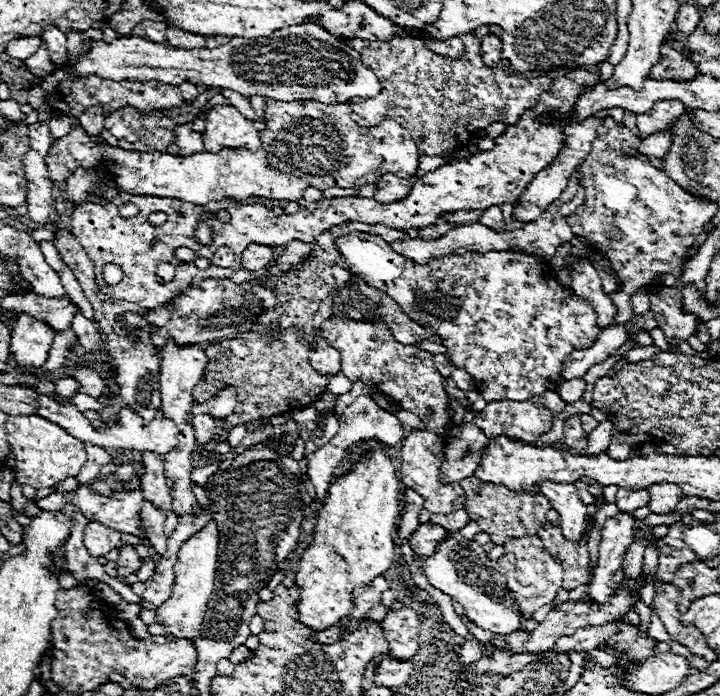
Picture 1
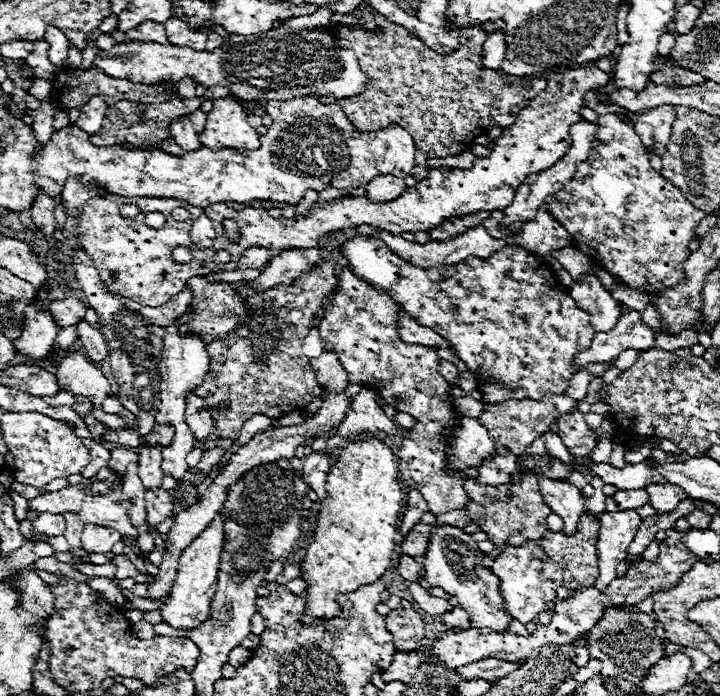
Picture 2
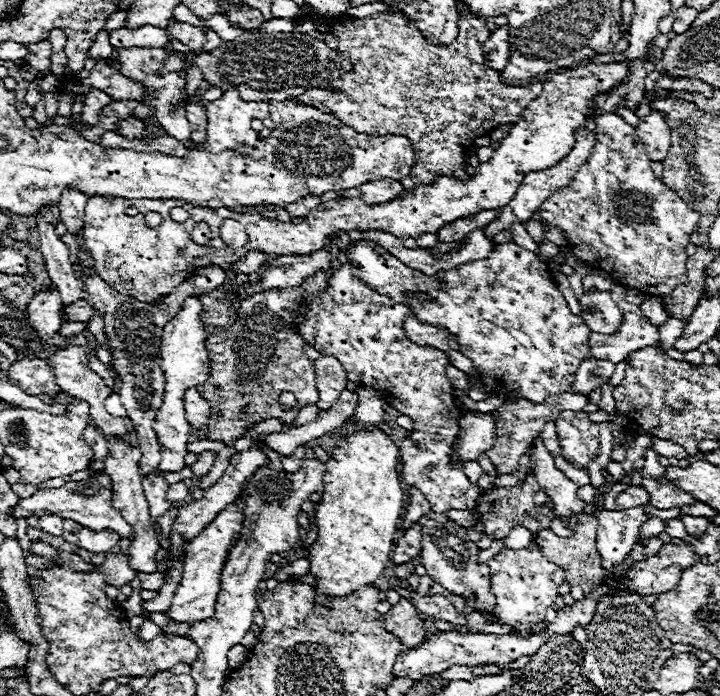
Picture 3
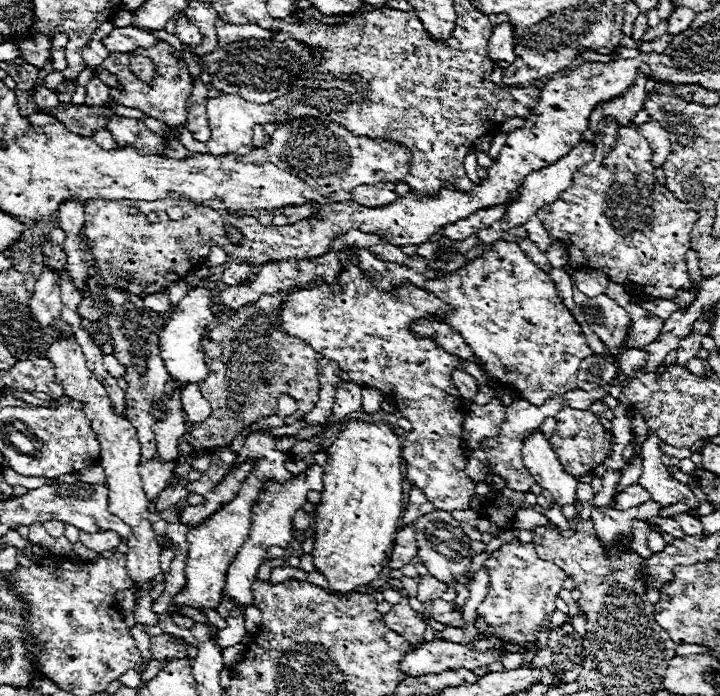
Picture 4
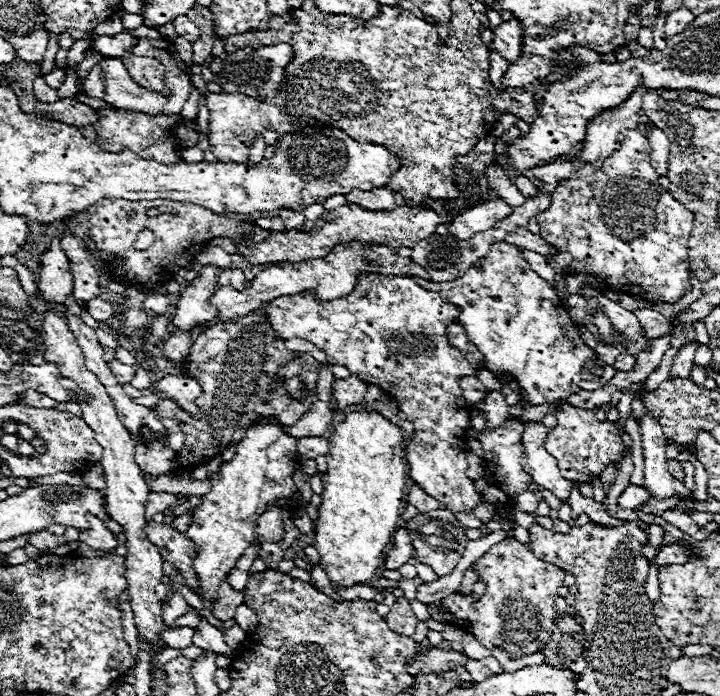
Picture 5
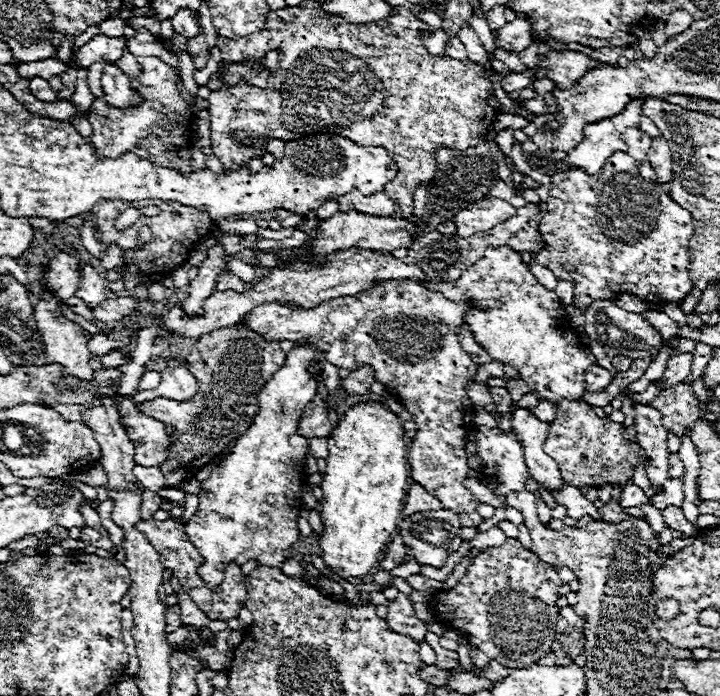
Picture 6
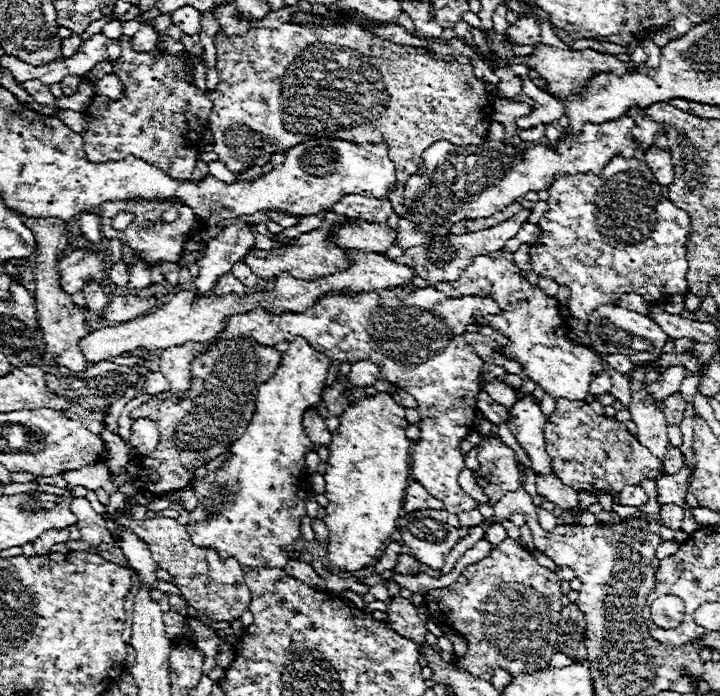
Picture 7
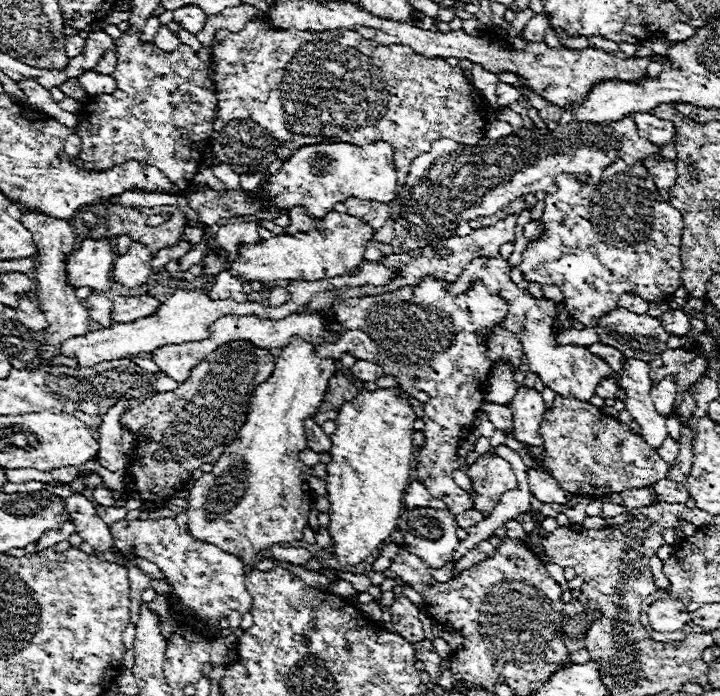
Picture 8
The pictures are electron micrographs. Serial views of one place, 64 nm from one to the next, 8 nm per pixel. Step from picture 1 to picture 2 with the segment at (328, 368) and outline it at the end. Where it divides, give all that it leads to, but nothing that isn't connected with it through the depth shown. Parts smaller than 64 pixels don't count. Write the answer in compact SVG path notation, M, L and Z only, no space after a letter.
M322 352L318 358L310 358L310 362L312 362L312 368L316 370L316 380L320 382L326 396L340 394L350 384L346 370L342 368L334 352Z

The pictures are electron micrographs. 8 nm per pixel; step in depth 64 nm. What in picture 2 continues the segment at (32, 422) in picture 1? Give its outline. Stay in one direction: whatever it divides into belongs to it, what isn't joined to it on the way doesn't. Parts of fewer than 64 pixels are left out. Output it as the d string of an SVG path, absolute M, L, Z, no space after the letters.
M4 412L2 436L14 456L14 480L20 484L42 488L56 478L78 474L90 462L90 452L82 444L82 438L78 438L66 422L40 412Z

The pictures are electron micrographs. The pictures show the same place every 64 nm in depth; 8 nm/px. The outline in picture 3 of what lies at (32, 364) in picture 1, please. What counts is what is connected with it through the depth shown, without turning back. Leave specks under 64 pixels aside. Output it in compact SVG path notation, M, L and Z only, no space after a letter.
M56 286L42 288L28 304L28 318L42 340L52 338L62 324L62 300Z

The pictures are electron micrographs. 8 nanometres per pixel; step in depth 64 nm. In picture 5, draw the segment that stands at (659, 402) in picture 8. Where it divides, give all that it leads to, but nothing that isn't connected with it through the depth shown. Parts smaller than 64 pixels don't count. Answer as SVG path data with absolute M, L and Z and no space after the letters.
M690 344L690 346L682 346L680 352L674 356L672 368L670 368L670 378L688 378L692 364L694 364L694 352L696 352L698 344Z

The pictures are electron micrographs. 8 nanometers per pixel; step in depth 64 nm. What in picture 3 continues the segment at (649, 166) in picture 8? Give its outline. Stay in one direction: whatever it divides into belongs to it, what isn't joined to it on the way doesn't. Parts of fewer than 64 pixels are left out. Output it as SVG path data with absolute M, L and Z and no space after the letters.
M654 110L642 118L636 126L636 134L644 140L644 144L648 146L648 156L654 162L662 162L670 150L670 130L666 120L656 114Z

